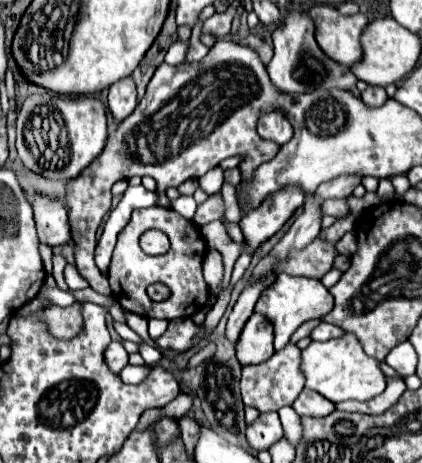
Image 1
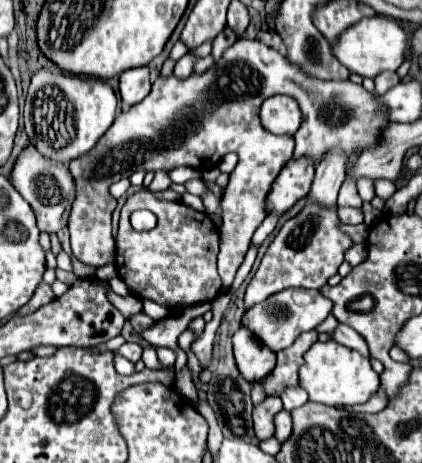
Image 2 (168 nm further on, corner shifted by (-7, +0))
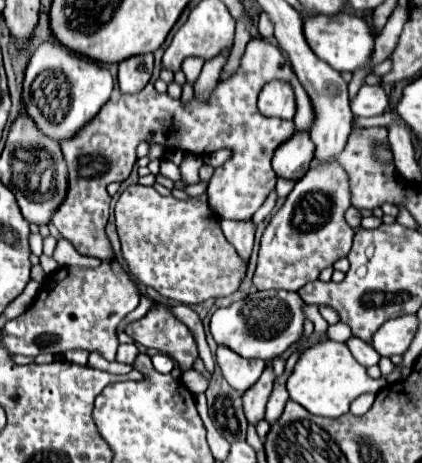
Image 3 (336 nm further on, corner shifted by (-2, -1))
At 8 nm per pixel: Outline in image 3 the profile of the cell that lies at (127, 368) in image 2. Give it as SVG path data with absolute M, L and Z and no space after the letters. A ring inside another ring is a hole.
M102 259L98 267L62 267L54 273L50 273L36 299L32 305L16 319L8 321L2 329L2 343L12 355L30 355L36 357L40 353L52 353L52 355L62 355L72 349L84 349L84 351L98 351L106 361L116 359L116 349L118 349L118 323L138 307L140 301L140 289L132 275L128 271L112 271L112 261L114 259Z

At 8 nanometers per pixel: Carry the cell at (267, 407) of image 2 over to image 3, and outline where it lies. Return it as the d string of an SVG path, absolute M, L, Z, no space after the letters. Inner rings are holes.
M266 365L260 379L244 393L242 399L244 399L244 413L246 413L248 423L256 425L264 417L264 407L266 407L266 401L268 401L268 397L272 393L274 379L276 379L274 369L270 365Z

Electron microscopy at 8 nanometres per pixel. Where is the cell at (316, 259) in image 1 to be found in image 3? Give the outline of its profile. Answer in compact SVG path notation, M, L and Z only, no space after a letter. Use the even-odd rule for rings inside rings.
M326 161L310 167L302 181L298 181L296 187L290 191L278 213L272 215L262 235L254 285L260 291L298 291L308 281L314 281L322 269L346 257L354 237L354 229L344 219L348 207L350 181L344 167L338 161Z

